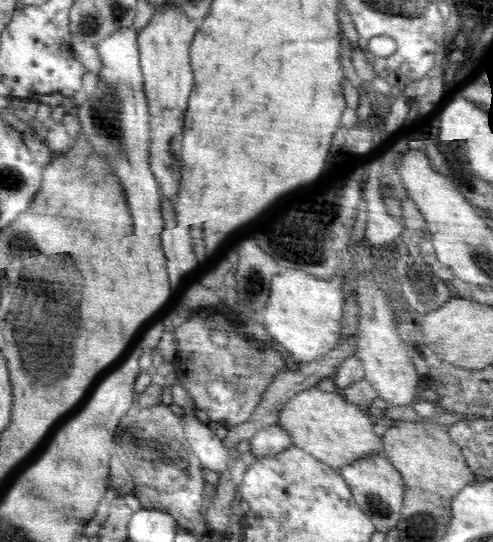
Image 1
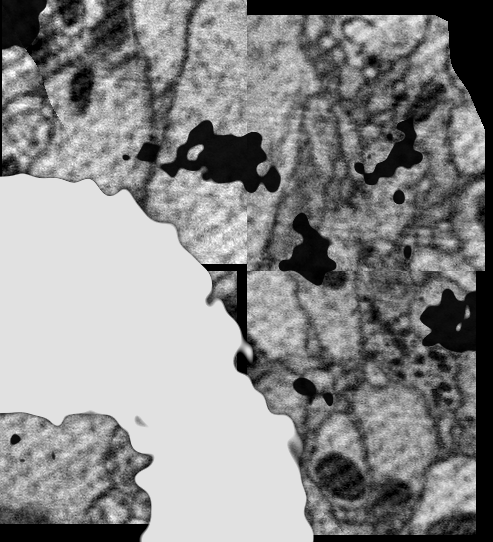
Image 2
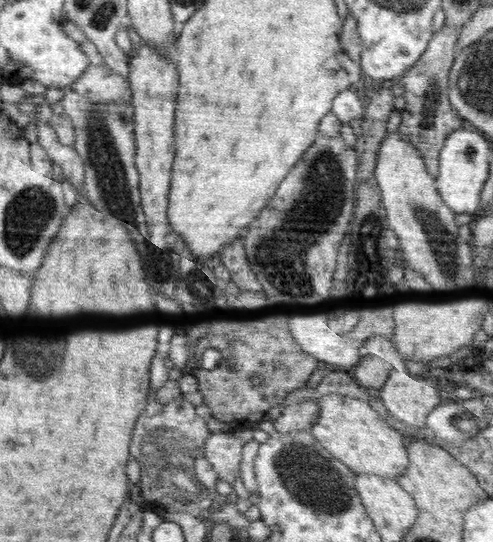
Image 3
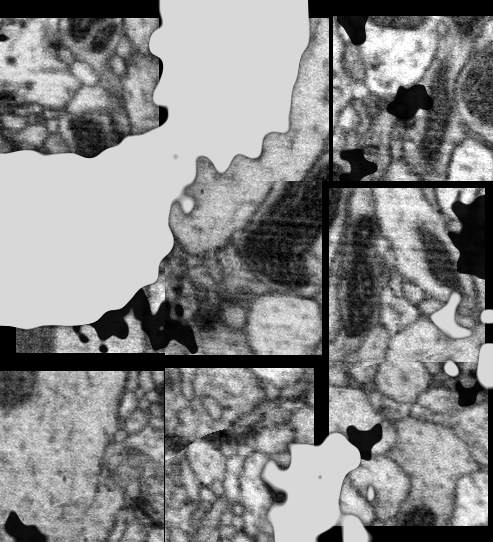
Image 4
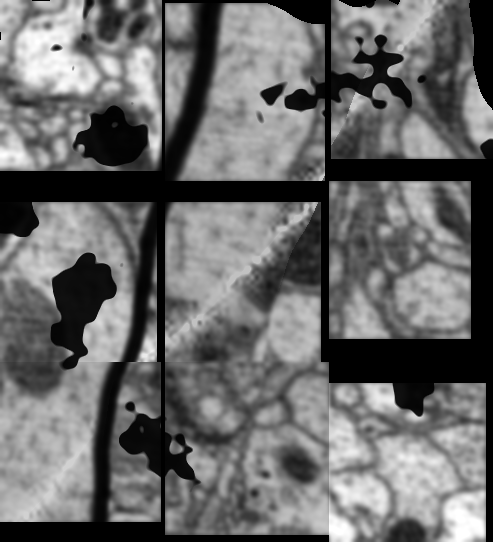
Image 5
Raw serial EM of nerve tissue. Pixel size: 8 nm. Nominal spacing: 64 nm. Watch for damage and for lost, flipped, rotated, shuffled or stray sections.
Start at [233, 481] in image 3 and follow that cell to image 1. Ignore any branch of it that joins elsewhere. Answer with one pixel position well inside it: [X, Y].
[212, 451]

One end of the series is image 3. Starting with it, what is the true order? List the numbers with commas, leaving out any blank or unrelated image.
3, 4, 5, 1, 2

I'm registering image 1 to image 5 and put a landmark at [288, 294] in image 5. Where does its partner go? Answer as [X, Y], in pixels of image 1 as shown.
[290, 278]

